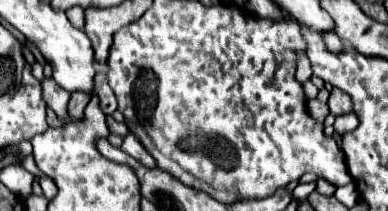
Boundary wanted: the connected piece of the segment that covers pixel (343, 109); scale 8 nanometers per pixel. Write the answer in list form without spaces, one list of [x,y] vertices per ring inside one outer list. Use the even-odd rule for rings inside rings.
[[[333,87],[331,97],[329,97],[329,109],[331,109],[333,115],[349,113],[353,109],[353,101],[351,101],[351,97],[347,97],[347,93],[343,93],[341,89]]]

